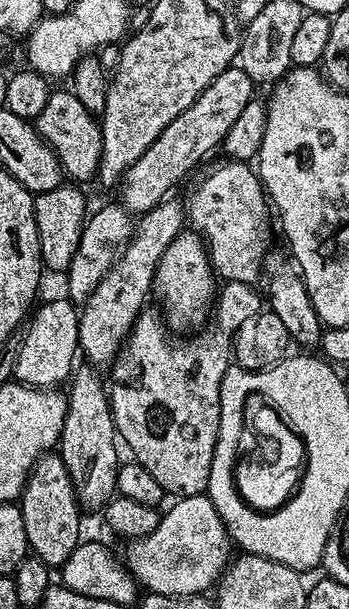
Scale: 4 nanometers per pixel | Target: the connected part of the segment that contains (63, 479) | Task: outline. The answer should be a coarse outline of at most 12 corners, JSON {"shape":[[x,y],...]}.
{"shape":[[61,454],[38,458],[20,506],[33,558],[62,568],[83,535]]}

